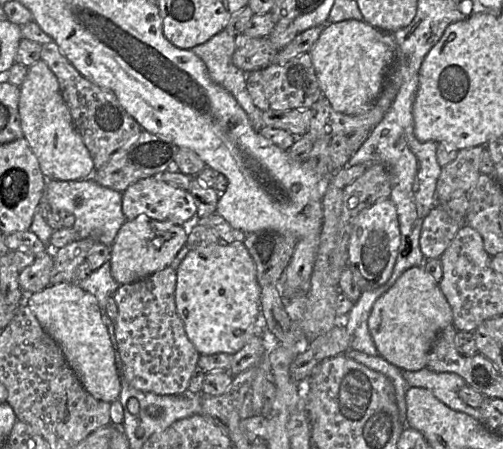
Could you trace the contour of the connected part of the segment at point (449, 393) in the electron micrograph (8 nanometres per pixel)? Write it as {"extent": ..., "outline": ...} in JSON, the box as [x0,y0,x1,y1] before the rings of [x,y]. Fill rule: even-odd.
{"extent":[403,367,481,420],"outline":[[[424,367],[419,371],[403,371],[403,377],[410,387],[425,388],[452,410],[481,420],[479,410],[467,405],[458,395],[459,390],[467,385],[459,375],[435,372]]]}

